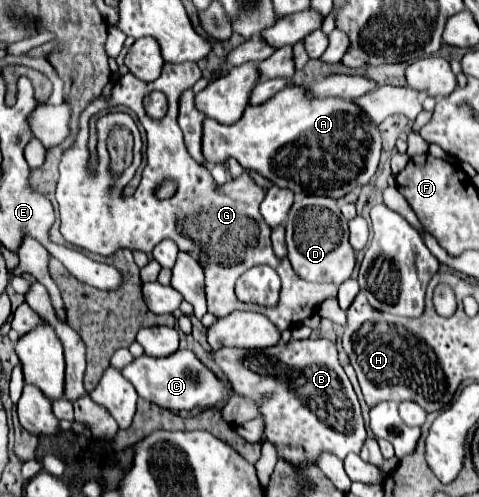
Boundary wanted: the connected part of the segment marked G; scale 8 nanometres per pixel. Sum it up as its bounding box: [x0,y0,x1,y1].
[56,62,338,330]

